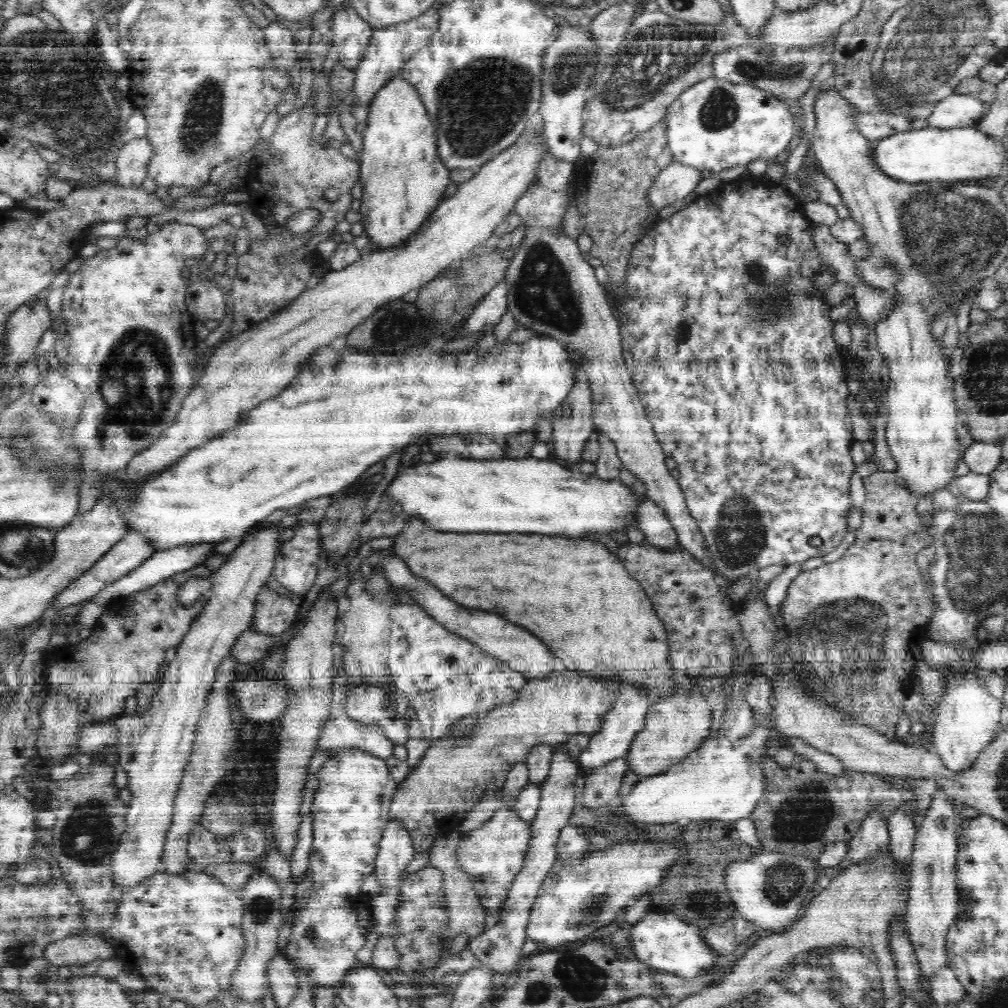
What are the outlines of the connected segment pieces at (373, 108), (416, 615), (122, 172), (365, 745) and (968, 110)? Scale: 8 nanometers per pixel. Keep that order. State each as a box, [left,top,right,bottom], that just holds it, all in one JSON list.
[[359,76,451,246],[387,605,527,741],[116,137,152,187],[317,713,393,760],[927,92,987,129]]

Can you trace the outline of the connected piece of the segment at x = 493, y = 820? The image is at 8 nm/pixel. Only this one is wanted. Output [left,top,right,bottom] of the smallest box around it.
[454,808,532,911]

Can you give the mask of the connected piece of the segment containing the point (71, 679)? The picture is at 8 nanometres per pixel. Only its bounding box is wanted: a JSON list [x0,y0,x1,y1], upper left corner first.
[38,565,213,763]

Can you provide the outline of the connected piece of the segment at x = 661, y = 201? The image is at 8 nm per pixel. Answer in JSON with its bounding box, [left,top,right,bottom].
[647,160,702,211]

